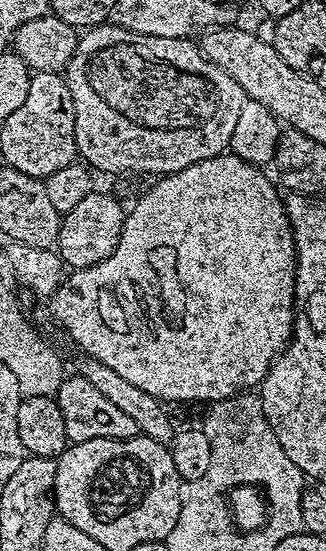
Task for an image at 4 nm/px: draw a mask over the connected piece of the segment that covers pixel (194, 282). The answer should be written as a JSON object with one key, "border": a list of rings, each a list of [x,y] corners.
{"border":[[[232,153],[216,155],[207,161],[199,161],[187,169],[177,171],[156,180],[157,183],[137,204],[128,208],[125,224],[121,230],[119,245],[107,257],[90,267],[70,270],[61,286],[52,292],[53,315],[61,327],[85,350],[91,359],[98,359],[107,369],[115,369],[123,381],[131,381],[135,389],[144,389],[151,397],[166,404],[172,403],[218,403],[242,393],[260,388],[271,365],[281,356],[293,337],[295,308],[297,307],[297,250],[293,230],[285,212],[285,201],[278,184],[264,175],[256,163],[248,163]]]}

